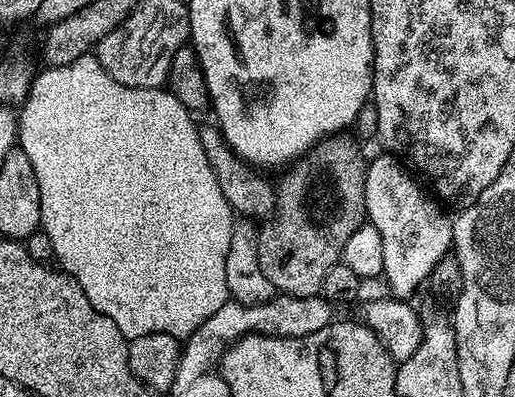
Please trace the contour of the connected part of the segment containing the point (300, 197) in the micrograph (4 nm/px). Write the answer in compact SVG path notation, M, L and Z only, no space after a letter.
M335 134L333 136L326 136L319 142L314 144L304 155L298 157L281 173L282 177L276 180L276 203L274 206L274 214L269 217L258 228L258 249L260 250L260 270L264 270L264 275L268 277L268 282L272 282L272 286L281 295L284 296L317 296L322 291L324 286L324 278L328 275L328 270L332 269L334 264L339 263L342 259L342 251L345 248L345 243L348 238L355 234L358 227L367 223L368 217L366 215L366 166L368 163L367 157L362 157L362 152L358 149L359 141L350 134Z

